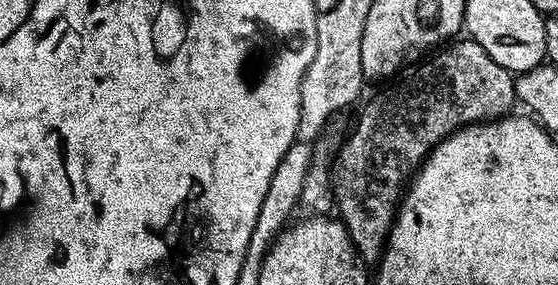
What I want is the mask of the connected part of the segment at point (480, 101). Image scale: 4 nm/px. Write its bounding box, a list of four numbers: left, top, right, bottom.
[333,39,517,262]

